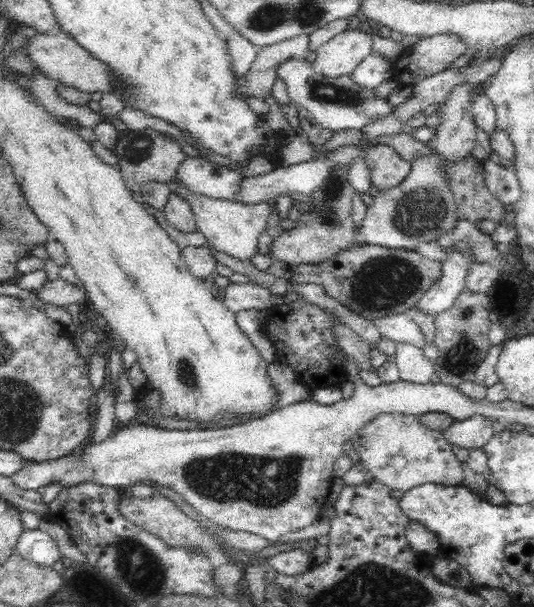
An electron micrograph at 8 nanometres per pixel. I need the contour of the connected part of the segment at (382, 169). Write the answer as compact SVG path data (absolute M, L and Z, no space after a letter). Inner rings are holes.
M385 143L366 148L362 158L369 167L374 187L379 191L397 187L410 173L411 162L402 159L394 148Z

